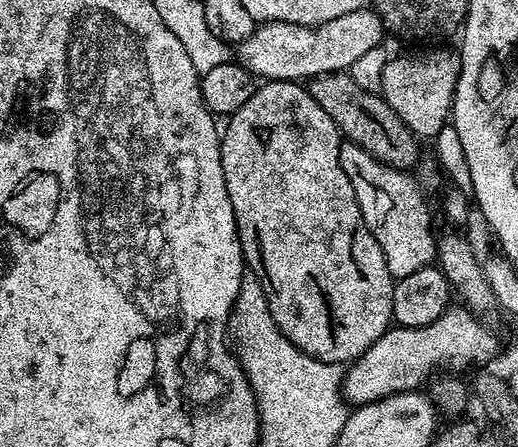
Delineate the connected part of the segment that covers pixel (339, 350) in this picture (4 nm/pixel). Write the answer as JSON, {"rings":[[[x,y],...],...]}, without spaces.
{"rings":[[[263,81],[249,95],[245,107],[241,107],[236,113],[226,118],[227,130],[222,130],[219,138],[219,150],[221,151],[221,171],[225,171],[225,191],[229,191],[229,203],[233,203],[235,222],[239,232],[239,242],[243,248],[243,260],[246,268],[254,273],[255,278],[261,283],[265,291],[265,299],[269,303],[269,311],[277,323],[277,327],[305,355],[313,355],[313,359],[343,365],[357,360],[381,335],[392,328],[393,325],[393,291],[395,290],[396,278],[391,276],[389,267],[385,263],[385,255],[373,239],[373,231],[365,223],[361,215],[361,207],[357,203],[357,195],[353,191],[353,183],[349,175],[341,167],[339,158],[339,146],[341,134],[339,128],[325,115],[321,103],[313,99],[310,88],[304,87],[297,81]]]}

